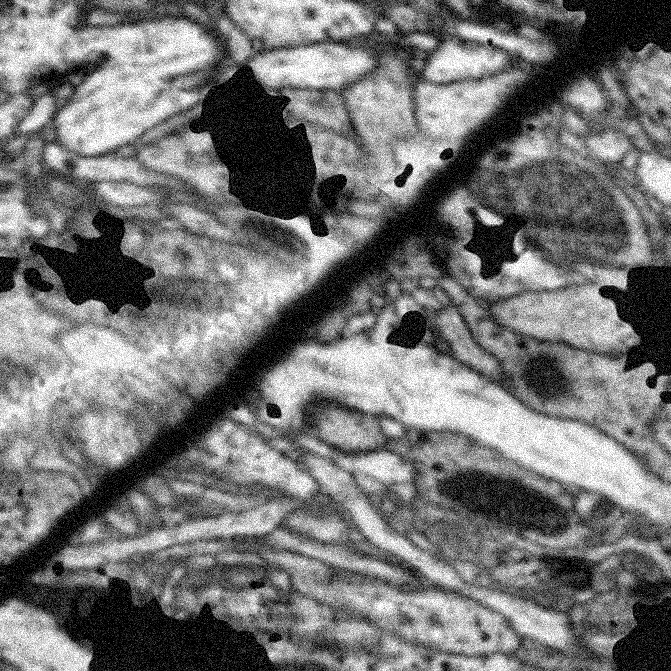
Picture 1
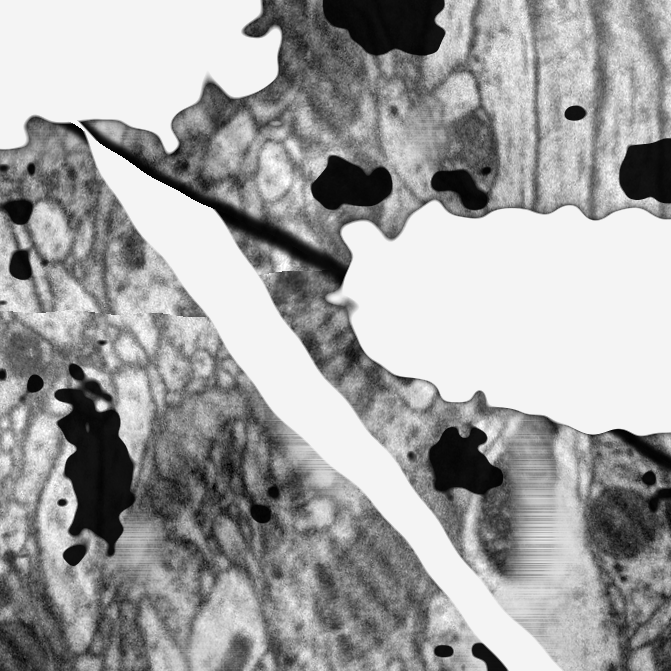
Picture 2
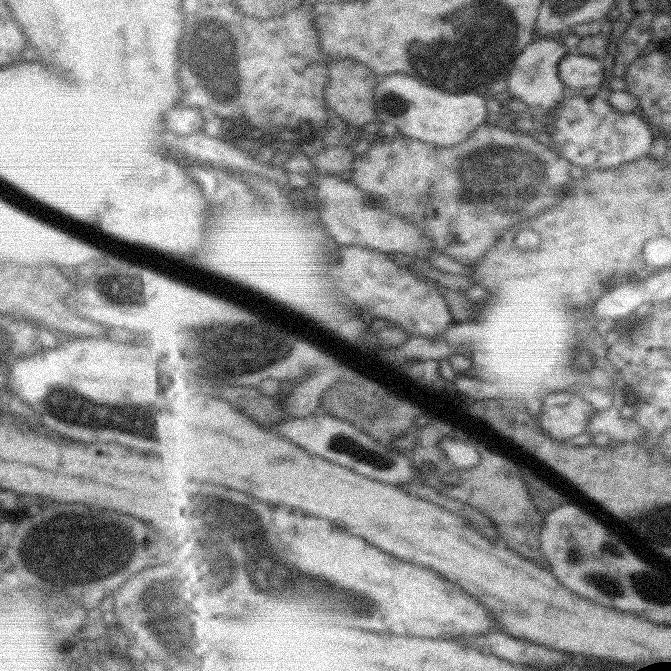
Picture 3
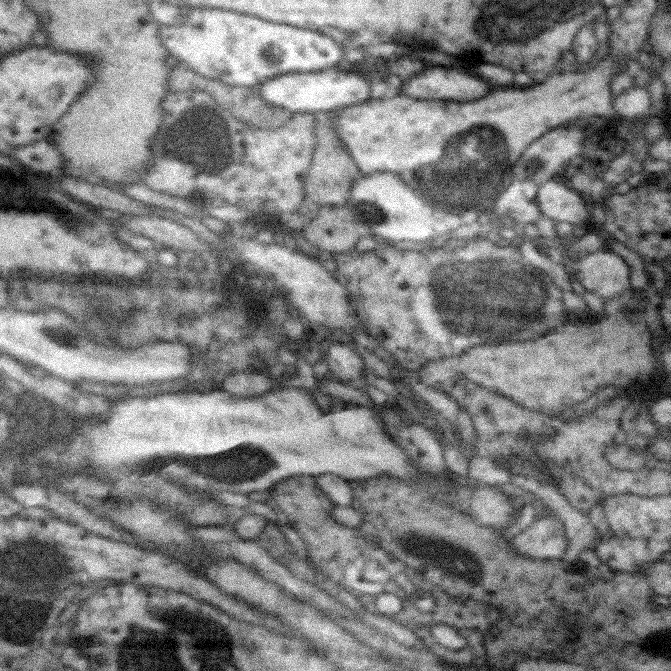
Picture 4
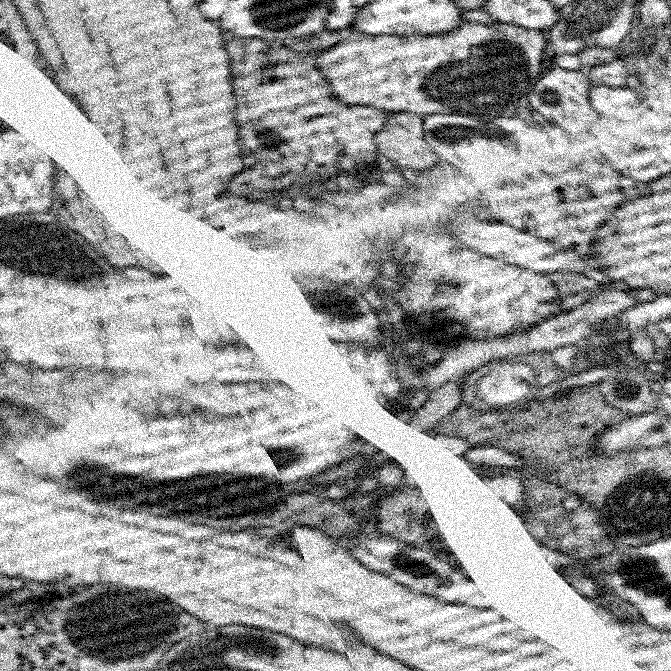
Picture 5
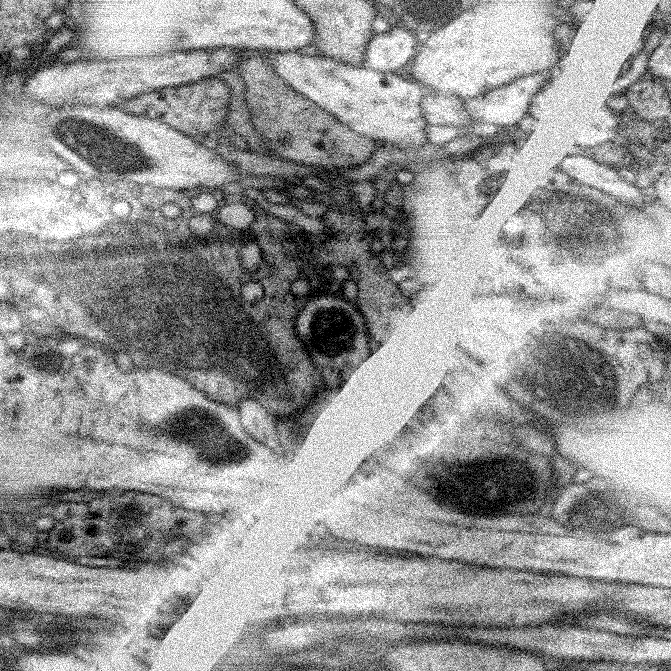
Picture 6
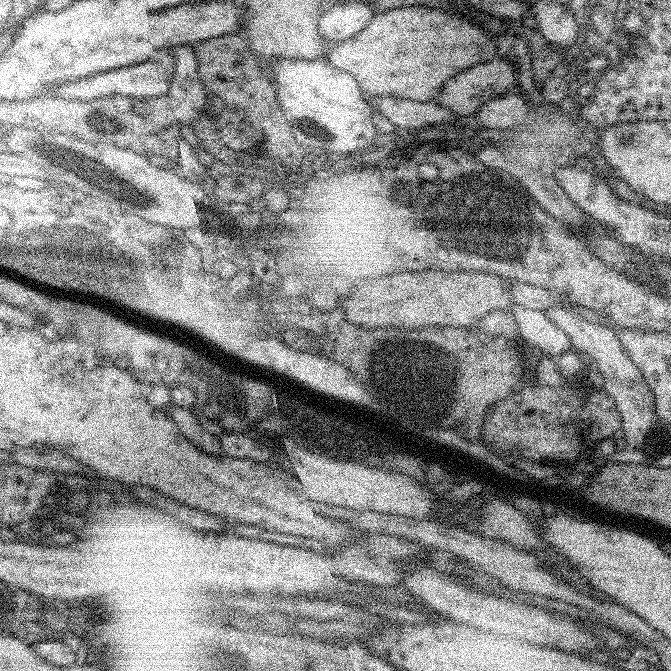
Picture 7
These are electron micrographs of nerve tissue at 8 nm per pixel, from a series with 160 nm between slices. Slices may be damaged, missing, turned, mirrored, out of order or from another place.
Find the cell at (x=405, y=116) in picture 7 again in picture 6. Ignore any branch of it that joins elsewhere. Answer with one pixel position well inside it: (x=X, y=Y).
(x=441, y=108)

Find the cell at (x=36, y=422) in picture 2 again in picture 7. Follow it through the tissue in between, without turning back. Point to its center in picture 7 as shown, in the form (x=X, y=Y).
(x=282, y=20)

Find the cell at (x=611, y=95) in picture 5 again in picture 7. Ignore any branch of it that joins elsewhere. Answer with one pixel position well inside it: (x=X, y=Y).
(x=510, y=110)

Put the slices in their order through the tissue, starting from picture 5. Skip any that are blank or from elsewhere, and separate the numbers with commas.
5, 3, 4, 1, 7, 6, 2

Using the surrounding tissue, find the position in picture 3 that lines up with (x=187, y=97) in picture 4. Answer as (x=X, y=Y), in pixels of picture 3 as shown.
(x=187, y=6)

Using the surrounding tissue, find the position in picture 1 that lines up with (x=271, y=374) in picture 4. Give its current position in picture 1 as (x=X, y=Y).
(x=355, y=308)

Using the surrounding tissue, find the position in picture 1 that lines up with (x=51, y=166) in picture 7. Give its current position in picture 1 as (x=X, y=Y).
(x=163, y=200)

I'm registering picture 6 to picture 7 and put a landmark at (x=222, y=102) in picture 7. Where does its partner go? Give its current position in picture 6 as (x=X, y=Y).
(x=289, y=122)

